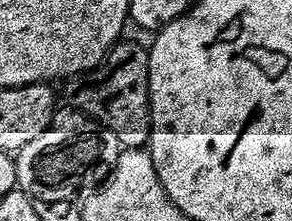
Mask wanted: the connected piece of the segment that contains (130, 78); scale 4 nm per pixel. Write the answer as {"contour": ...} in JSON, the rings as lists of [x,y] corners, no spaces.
{"contour":[[[118,40],[100,66],[64,83],[70,107],[96,118],[121,141],[122,147],[141,148],[149,141],[153,121],[149,115],[149,51],[137,42]]]}

